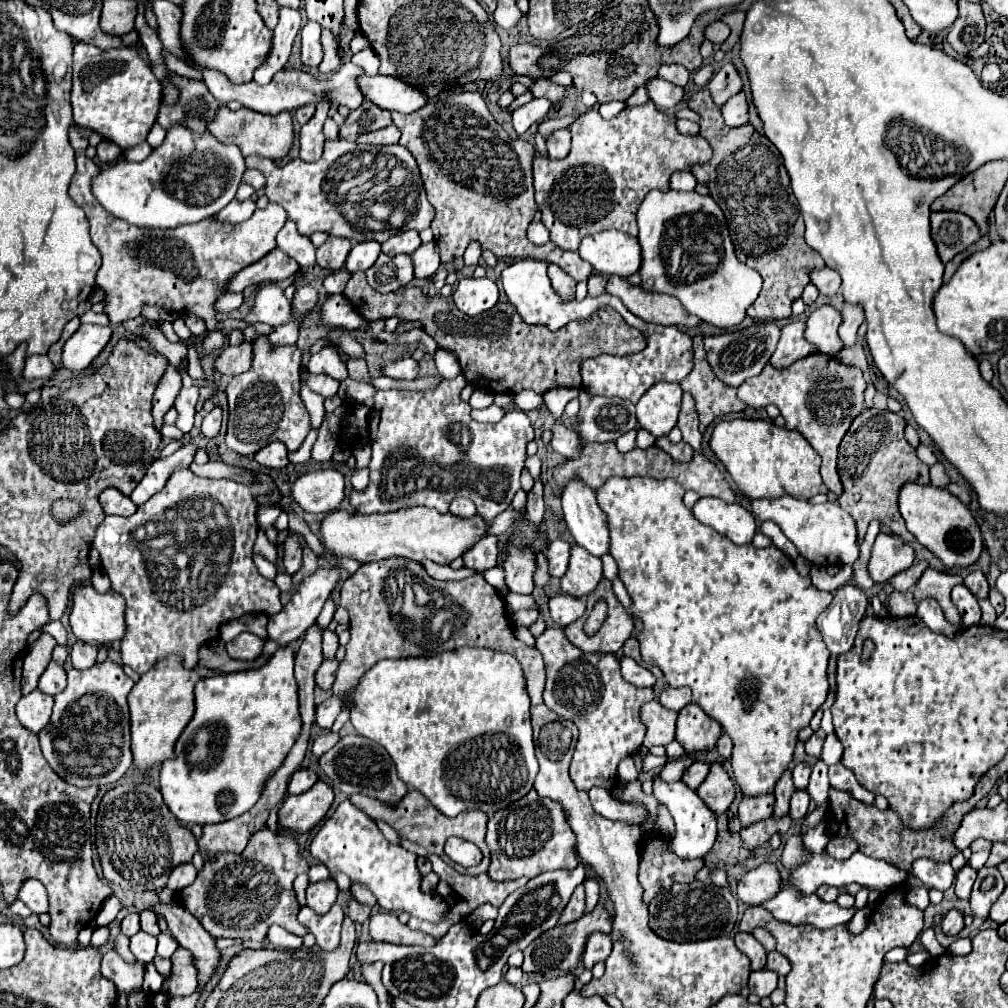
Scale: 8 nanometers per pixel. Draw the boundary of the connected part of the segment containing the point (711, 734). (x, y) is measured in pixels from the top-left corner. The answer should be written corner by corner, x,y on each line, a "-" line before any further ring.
688,704
680,710
676,722
676,740
684,746
688,756
712,750
722,734
722,726
704,714
696,704

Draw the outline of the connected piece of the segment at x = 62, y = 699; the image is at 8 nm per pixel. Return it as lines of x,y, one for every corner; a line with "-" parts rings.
112,660
88,670
70,670
68,686
54,696
50,726
38,734
42,754
54,772
74,786
104,786
124,776
132,766
130,718
126,696
134,682

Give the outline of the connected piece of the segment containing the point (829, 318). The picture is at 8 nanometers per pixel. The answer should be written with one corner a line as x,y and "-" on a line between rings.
820,306
818,310
814,310
810,314
810,318
806,320
806,340
816,344
816,348
824,354
832,354
836,356
842,348
840,348
840,338
838,338
838,326
840,326
842,318
840,312
832,306

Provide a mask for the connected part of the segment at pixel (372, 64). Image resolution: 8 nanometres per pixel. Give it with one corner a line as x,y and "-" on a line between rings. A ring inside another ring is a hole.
368,48
368,50
362,50
362,52
354,54
352,56
352,64
356,64
358,68
362,68
366,74
374,76
374,74
378,74
378,64
380,62
378,62
376,52
372,48

